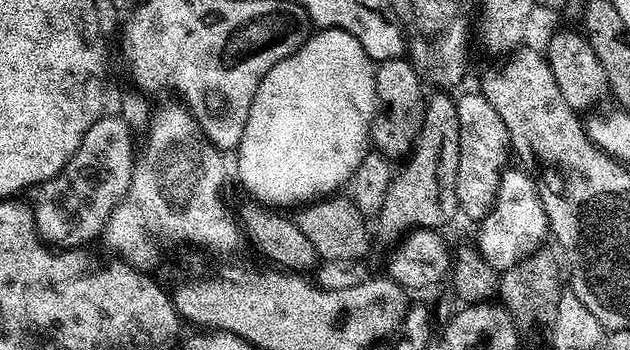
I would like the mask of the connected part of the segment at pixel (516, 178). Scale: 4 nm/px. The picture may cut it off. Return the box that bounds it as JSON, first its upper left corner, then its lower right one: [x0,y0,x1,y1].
[474,168,549,271]

